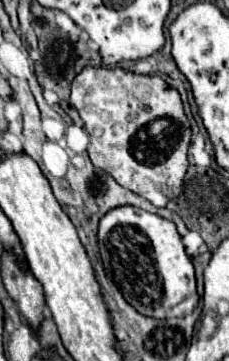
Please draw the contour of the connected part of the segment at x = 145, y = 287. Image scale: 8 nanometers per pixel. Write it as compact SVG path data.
M123 205L115 207L113 211L107 211L103 219L99 221L99 251L103 259L103 267L107 277L113 277L115 285L121 289L125 301L135 307L141 315L147 317L157 317L157 319L167 319L167 317L181 317L187 315L195 309L199 295L195 287L195 269L185 253L185 247L181 243L181 235L175 227L173 221L147 213L143 209Z

